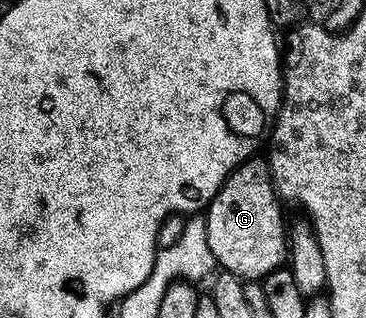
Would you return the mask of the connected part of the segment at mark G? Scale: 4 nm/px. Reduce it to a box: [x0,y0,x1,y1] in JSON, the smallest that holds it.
[204,158,288,282]

